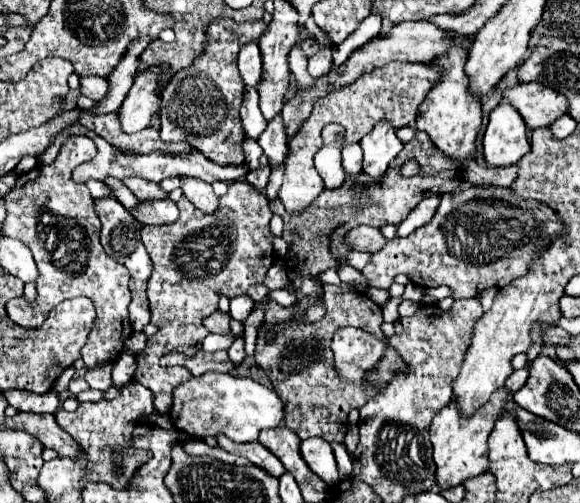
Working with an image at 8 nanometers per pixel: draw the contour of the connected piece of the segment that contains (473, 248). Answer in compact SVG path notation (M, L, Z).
M463 188L441 198L441 204L429 224L417 228L407 238L389 240L371 256L371 262L361 270L361 274L369 280L369 286L375 288L389 288L395 274L407 274L413 284L423 288L449 286L453 300L477 298L485 288L503 288L513 278L519 278L523 272L527 272L527 264L531 264L531 260L561 232L563 224L559 224L559 218L553 216L551 208L545 208L545 204L535 200L525 200L511 192L511 188Z

